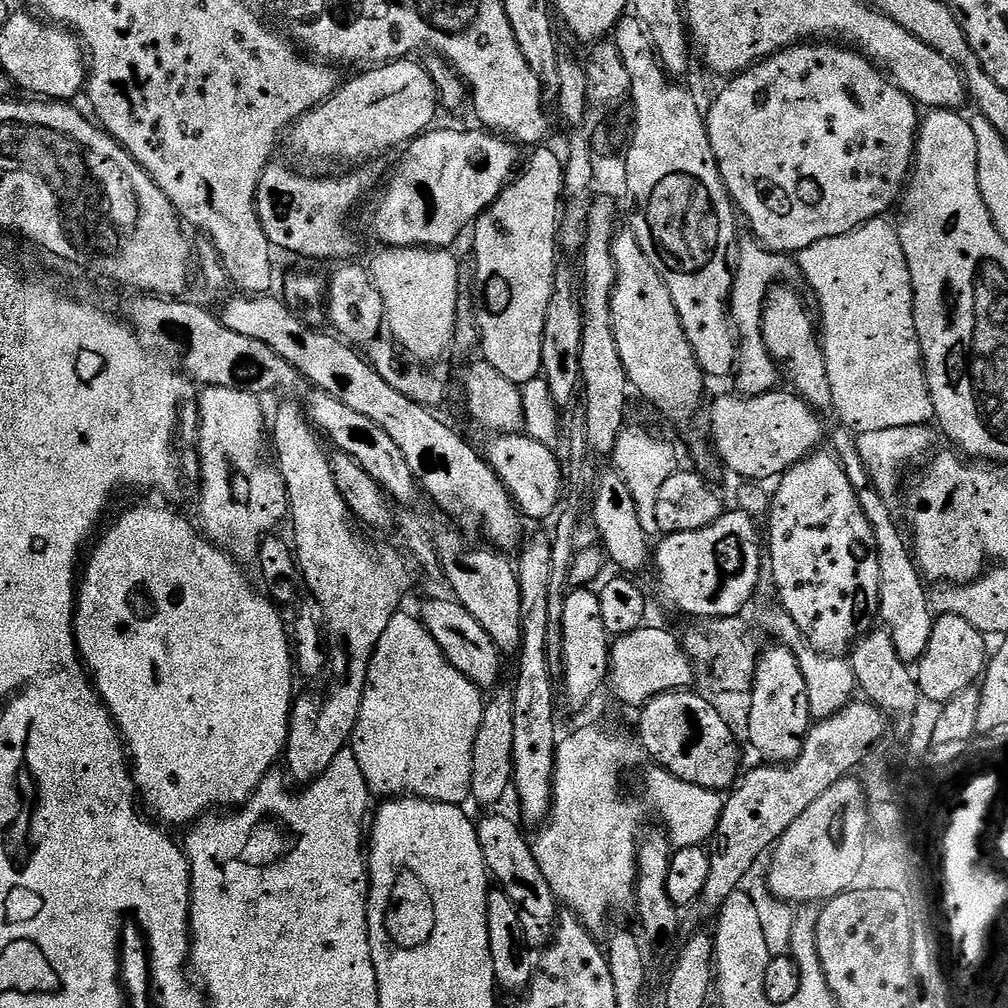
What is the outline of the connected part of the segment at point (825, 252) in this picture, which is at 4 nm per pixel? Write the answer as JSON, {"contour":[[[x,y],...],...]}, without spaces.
{"contour":[[[884,218],[870,220],[853,232],[814,242],[814,246],[806,246],[806,250],[794,256],[795,267],[804,275],[820,303],[818,328],[822,333],[826,378],[830,378],[832,407],[835,415],[840,415],[839,423],[856,434],[900,426],[928,426],[936,415],[914,326],[910,266],[902,250],[899,231],[886,221]]]}

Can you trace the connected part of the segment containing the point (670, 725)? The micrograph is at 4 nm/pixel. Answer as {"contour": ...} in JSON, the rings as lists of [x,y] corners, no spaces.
{"contour":[[[692,690],[662,693],[652,698],[638,712],[638,744],[651,763],[660,765],[682,782],[713,790],[731,789],[742,772],[740,748],[736,745],[731,726],[720,717],[718,709],[707,703],[711,704],[703,695]]]}

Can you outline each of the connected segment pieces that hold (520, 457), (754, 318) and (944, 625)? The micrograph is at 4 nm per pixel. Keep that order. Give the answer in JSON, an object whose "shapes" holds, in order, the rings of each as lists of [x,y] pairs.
{"shapes":[[[[525,434],[497,435],[494,440],[486,451],[486,459],[512,495],[519,515],[524,518],[529,516],[532,520],[544,520],[548,515],[551,517],[560,508],[566,488],[564,476],[560,473],[561,457],[559,460],[549,445]]],[[[741,243],[736,257],[736,275],[732,278],[732,298],[730,319],[733,329],[738,333],[738,359],[734,369],[735,391],[744,396],[761,396],[777,387],[778,369],[772,355],[764,345],[764,304],[774,286],[779,285],[794,272],[794,264],[787,255],[770,252],[759,243]]],[[[937,615],[930,634],[930,646],[926,646],[924,656],[918,661],[914,672],[921,696],[947,702],[960,692],[973,687],[985,673],[984,642],[986,636],[964,618]]]]}

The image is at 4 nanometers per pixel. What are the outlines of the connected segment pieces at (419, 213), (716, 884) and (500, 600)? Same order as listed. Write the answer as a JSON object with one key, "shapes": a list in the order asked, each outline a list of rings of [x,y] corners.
{"shapes":[[[[439,128],[429,129],[405,147],[386,192],[363,216],[365,234],[380,246],[449,249],[511,181],[519,151],[511,141],[482,128],[466,132]]],[[[853,702],[829,720],[813,723],[804,737],[802,754],[798,754],[792,763],[760,766],[764,768],[743,773],[738,787],[731,793],[733,796],[724,800],[708,858],[710,874],[694,905],[698,919],[715,921],[726,898],[733,896],[743,885],[740,883],[759,862],[760,855],[764,851],[767,853],[777,840],[782,839],[786,830],[790,830],[790,826],[794,826],[794,822],[798,822],[798,818],[802,818],[808,807],[814,806],[814,802],[818,802],[830,786],[855,773],[868,752],[881,743],[879,740],[883,738],[884,731],[889,731],[890,725],[875,704],[863,703]]],[[[444,532],[440,537],[437,535],[434,541],[441,568],[445,572],[449,586],[452,587],[452,595],[456,603],[462,605],[466,610],[470,610],[470,614],[482,625],[482,630],[486,630],[486,634],[490,634],[490,638],[501,653],[519,653],[522,638],[522,598],[520,597],[520,578],[513,561],[511,564],[502,557],[505,555],[491,547],[488,547],[489,549],[471,548],[456,532]]]]}

